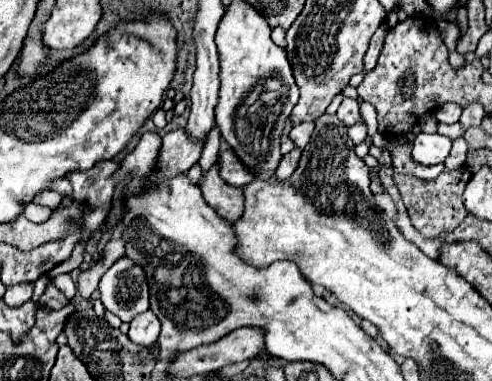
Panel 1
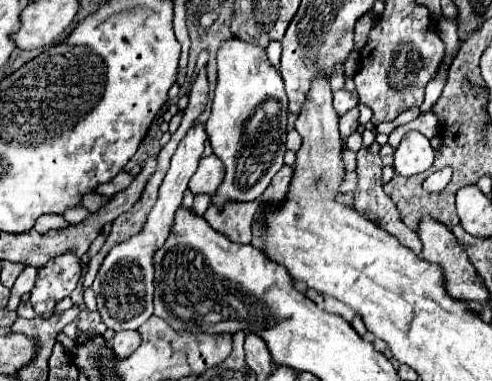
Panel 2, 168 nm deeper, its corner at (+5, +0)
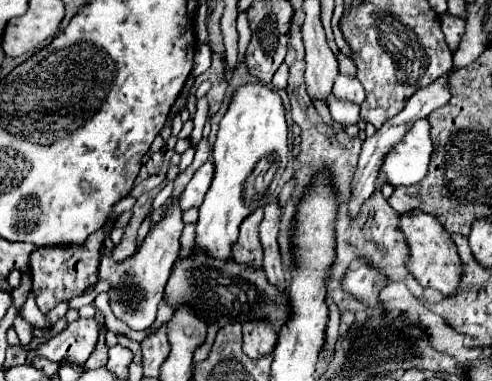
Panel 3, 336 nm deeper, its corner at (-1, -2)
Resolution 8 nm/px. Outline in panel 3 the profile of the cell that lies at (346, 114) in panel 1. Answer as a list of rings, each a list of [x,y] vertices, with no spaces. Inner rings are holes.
[[[344,75],[336,77],[332,93],[334,93],[334,97],[356,103],[356,105],[360,105],[364,101],[364,87],[360,85],[358,79],[352,79],[352,77],[344,77]]]

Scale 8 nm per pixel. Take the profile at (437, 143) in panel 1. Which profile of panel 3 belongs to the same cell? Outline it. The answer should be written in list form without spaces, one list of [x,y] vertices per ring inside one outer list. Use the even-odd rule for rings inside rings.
[[[420,119],[404,135],[404,139],[388,153],[382,171],[386,173],[386,181],[394,187],[414,185],[428,175],[430,159],[432,159],[430,121]]]

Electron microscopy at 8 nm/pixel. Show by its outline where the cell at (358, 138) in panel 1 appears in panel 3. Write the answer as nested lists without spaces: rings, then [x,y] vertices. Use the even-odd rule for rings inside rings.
[[[330,95],[328,107],[330,107],[332,119],[338,121],[338,123],[342,123],[344,127],[346,125],[356,125],[356,123],[362,121],[360,119],[360,107],[354,105],[354,103],[346,103],[346,101],[340,101],[334,95]]]

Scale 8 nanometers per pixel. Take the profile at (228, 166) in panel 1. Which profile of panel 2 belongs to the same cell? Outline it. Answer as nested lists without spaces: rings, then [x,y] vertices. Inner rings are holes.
[[[216,155],[202,157],[196,173],[192,175],[192,179],[188,183],[188,189],[194,195],[200,195],[200,193],[212,195],[214,189],[218,189],[218,185],[222,183],[222,175],[224,175],[224,167],[222,167],[222,161],[218,161]]]

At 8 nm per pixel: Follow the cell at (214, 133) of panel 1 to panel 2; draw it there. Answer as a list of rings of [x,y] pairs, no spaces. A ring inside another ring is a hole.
[[[208,194],[196,195],[191,210],[197,215],[203,215],[210,205],[211,197]]]

